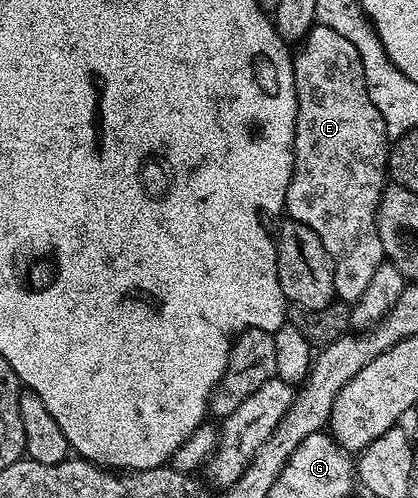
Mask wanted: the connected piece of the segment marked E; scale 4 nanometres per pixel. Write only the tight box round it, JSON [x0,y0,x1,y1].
[285,25,389,305]

